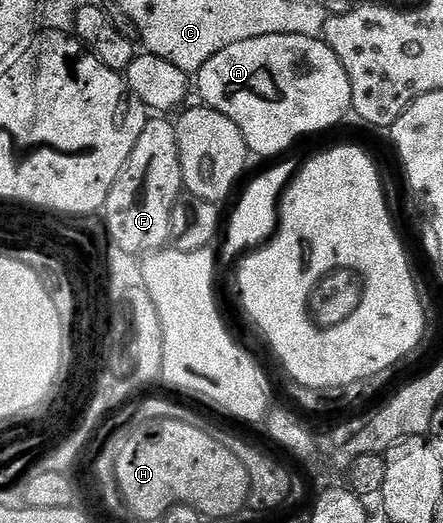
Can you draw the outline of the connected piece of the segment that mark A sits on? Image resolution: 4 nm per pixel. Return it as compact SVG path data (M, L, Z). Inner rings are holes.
M290 33L289 35L257 35L257 39L241 39L241 43L233 43L233 47L225 47L225 51L217 51L217 55L213 55L213 59L209 59L209 63L205 63L205 67L199 69L197 80L199 80L199 93L203 96L202 104L206 108L221 111L221 115L225 115L225 119L233 119L233 123L237 123L237 131L241 131L248 150L254 156L256 153L259 157L276 156L275 158L278 158L283 155L278 155L278 153L285 152L298 137L307 137L310 133L321 132L322 129L331 129L346 113L352 112L349 75L345 71L345 67L341 67L341 59L337 59L337 55L327 46L326 41L319 37L306 37Z

